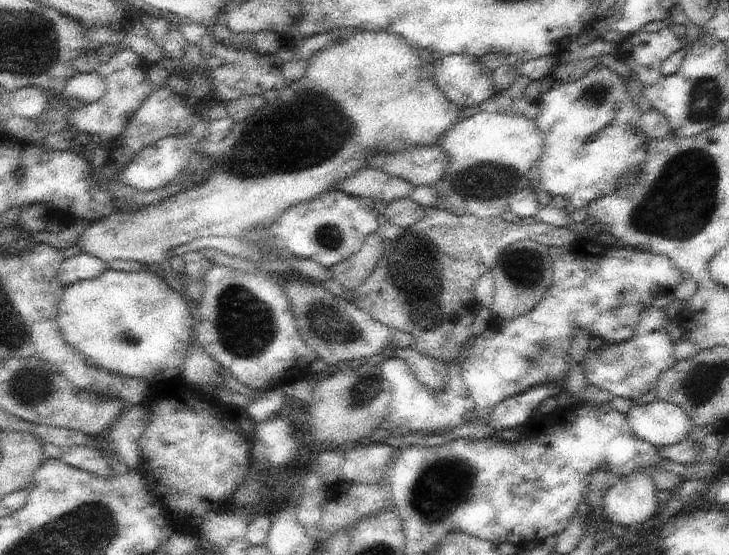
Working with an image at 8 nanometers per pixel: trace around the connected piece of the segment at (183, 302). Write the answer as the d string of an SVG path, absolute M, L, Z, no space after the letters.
M106 268L96 278L66 286L58 306L56 324L66 342L85 357L90 356L96 365L125 377L142 377L152 385L183 374L186 354L193 344L196 327L190 305L188 300L152 270L125 272Z

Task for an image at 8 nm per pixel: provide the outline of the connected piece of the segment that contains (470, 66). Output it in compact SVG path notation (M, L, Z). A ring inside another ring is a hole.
M465 54L437 57L435 76L438 88L458 108L478 106L495 92L493 70L479 58Z

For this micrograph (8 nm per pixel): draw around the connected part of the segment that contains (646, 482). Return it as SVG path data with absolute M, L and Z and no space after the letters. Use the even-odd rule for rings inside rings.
M644 471L620 476L605 496L605 518L626 527L642 524L659 510L659 499L653 477Z

